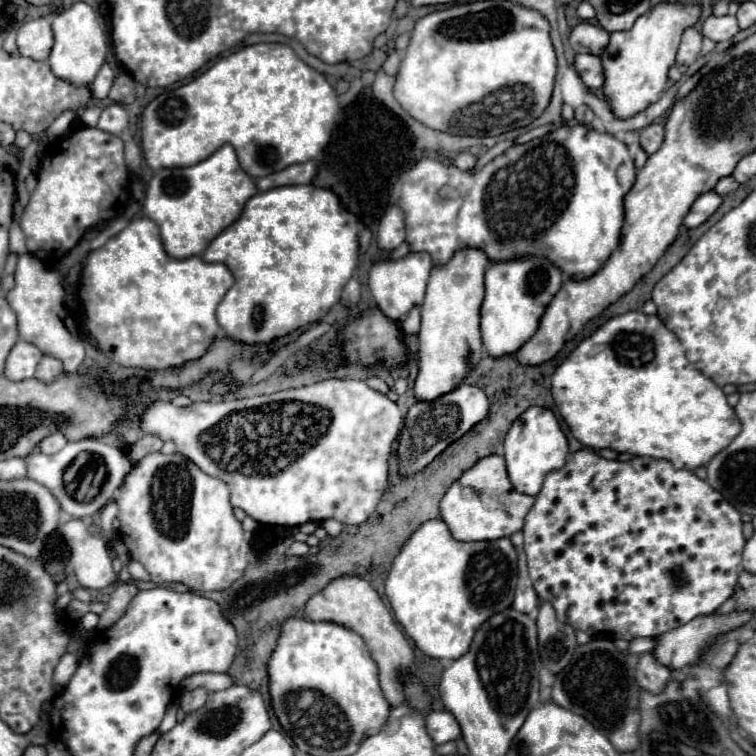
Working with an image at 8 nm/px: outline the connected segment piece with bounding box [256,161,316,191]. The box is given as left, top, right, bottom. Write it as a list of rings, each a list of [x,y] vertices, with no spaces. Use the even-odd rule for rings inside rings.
[[[308,161],[300,165],[290,165],[278,173],[260,177],[256,179],[256,187],[260,191],[266,191],[266,189],[280,187],[280,185],[304,185],[304,183],[310,183],[314,175],[316,175],[316,163]]]

